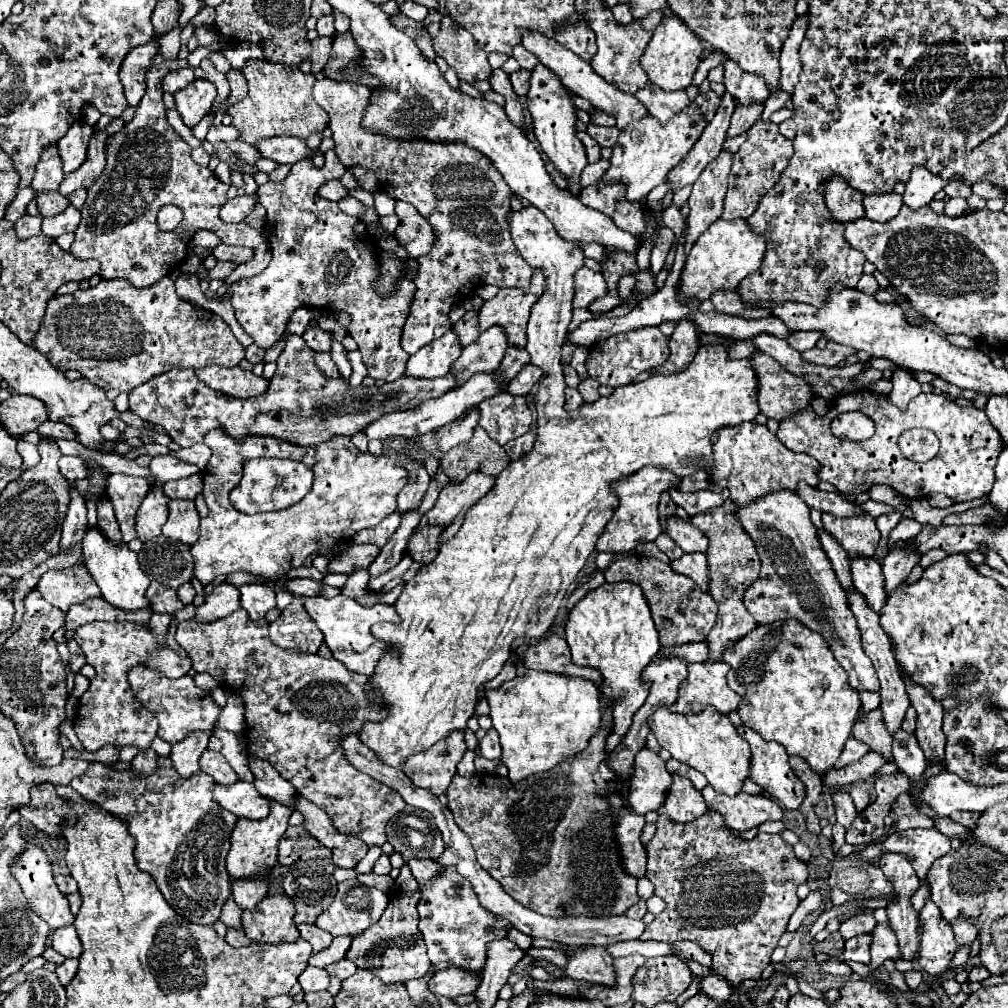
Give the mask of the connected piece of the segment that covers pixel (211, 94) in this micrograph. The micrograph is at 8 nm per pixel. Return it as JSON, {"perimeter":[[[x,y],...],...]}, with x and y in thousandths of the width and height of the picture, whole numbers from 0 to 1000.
{"perimeter":[[[191,79],[189,83],[172,93],[174,105],[188,127],[197,123],[197,119],[205,113],[213,99],[213,93],[215,89],[207,79]]]}

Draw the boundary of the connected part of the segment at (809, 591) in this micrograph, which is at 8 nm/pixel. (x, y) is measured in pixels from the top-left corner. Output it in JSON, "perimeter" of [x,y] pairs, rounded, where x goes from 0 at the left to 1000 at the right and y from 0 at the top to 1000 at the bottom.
{"perimeter":[[[773,486],[733,504],[731,512],[755,552],[755,569],[739,587],[739,603],[753,619],[767,619],[769,615],[785,611],[795,615],[801,623],[813,627],[820,635],[828,655],[838,663],[842,671],[840,677],[846,685],[872,685],[870,667],[854,643],[854,631],[840,599],[840,587],[832,579],[832,573],[813,540],[813,530],[803,514],[801,500],[789,488]]]}

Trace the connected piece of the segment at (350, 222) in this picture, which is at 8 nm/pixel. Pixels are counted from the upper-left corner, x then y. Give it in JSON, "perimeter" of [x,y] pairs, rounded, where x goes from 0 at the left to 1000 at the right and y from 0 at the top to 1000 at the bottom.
{"perimeter":[[[328,148],[322,151],[322,163],[313,167],[307,159],[289,165],[281,181],[269,181],[255,187],[257,202],[265,208],[263,236],[269,242],[271,256],[267,264],[251,274],[227,284],[227,300],[233,308],[235,319],[251,333],[259,345],[271,343],[283,329],[289,312],[295,306],[314,306],[328,310],[344,310],[348,321],[344,329],[356,341],[356,349],[372,377],[390,379],[402,371],[406,351],[400,349],[396,337],[400,321],[406,313],[412,282],[400,278],[396,288],[386,296],[376,296],[368,286],[374,272],[374,248],[364,234],[364,224],[350,214],[336,208],[334,200],[314,196],[313,190],[324,179],[336,178],[343,171]]]}

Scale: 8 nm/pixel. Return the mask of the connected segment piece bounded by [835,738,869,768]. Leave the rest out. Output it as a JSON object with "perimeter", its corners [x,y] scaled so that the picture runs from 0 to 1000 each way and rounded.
{"perimeter":[[[842,732],[840,738],[838,738],[838,742],[836,742],[836,746],[834,746],[834,750],[832,750],[832,754],[828,756],[828,762],[836,762],[836,760],[840,760],[840,758],[846,758],[846,756],[850,756],[854,750],[858,750],[860,746],[862,746],[862,744],[860,744],[860,738],[854,738],[852,734]]]}

